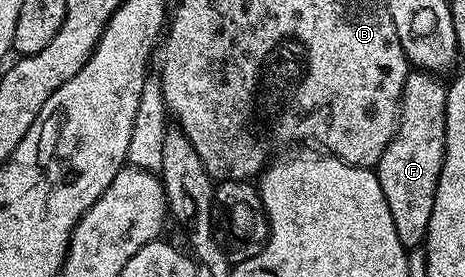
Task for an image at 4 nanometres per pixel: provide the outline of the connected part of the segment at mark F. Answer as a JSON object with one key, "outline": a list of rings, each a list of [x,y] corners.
{"outline":[[[409,70],[400,98],[396,136],[386,145],[386,153],[382,153],[374,168],[386,205],[390,205],[390,217],[394,217],[398,241],[402,241],[405,249],[419,248],[427,240],[430,213],[434,213],[434,193],[438,189],[446,145],[448,89],[445,80],[440,79],[443,78],[439,74],[430,71]]]}

